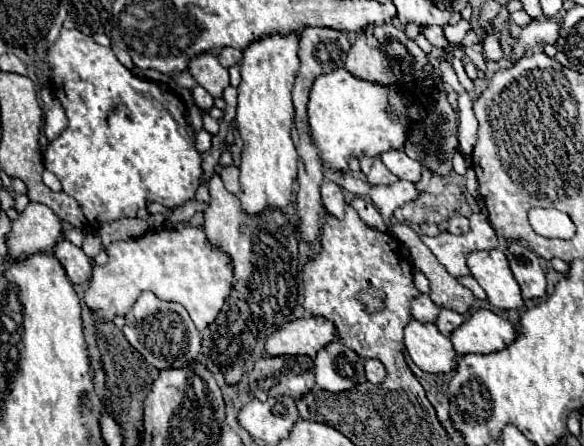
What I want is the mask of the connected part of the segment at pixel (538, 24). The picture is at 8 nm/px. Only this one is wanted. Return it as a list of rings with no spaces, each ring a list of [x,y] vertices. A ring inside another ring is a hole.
[[[533,19],[517,37],[513,45],[513,57],[519,59],[525,55],[527,47],[533,47],[537,43],[555,43],[559,37],[559,23],[553,19]]]

